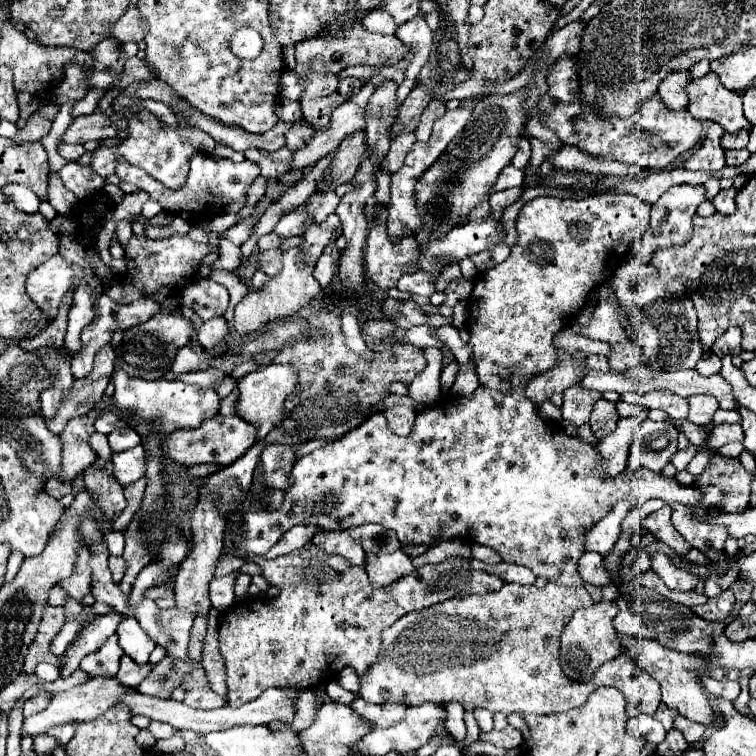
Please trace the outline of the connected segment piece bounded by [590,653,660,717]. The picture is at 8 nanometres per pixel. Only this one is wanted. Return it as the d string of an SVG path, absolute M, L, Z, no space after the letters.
M624 653L602 665L590 681L592 691L598 687L614 687L626 697L626 715L636 717L640 713L652 715L660 705L660 685L648 677L634 661L628 661Z

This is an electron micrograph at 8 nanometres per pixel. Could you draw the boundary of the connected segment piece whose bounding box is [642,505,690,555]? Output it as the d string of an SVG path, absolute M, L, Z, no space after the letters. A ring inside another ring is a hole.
M664 505L662 509L658 509L658 511L654 511L652 515L646 517L646 519L642 521L642 527L644 527L648 533L656 535L662 543L666 543L668 547L672 547L676 553L682 555L682 553L686 553L686 551L690 549L690 543L674 529L670 515L672 515L670 507Z

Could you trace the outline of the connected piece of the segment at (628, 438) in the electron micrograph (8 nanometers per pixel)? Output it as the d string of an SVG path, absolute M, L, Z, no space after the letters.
M642 409L638 415L632 417L624 417L618 421L616 429L598 441L596 451L600 451L600 459L602 463L596 467L598 473L604 479L616 477L618 473L622 473L622 469L626 467L626 459L628 459L628 449L632 443L632 435L636 425L640 425L644 419L648 417L648 409Z

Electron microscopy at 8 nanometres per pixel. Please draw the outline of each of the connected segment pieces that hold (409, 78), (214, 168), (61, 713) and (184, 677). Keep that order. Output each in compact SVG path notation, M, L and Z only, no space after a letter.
M418 13L412 21L406 21L402 27L398 27L396 31L396 37L408 47L414 51L414 57L406 69L406 79L404 83L398 87L398 93L396 93L396 116L400 111L400 105L402 101L408 97L408 93L414 89L414 81L418 79L418 73L422 69L422 65L428 61L428 55L430 55L430 49L432 49L432 31L428 29L426 21L424 21L424 15Z
M198 153L196 157L192 157L190 163L190 189L182 187L182 189L168 189L162 183L148 179L148 177L138 177L138 169L120 161L120 165L116 167L116 175L120 177L120 181L124 183L132 183L136 185L140 191L146 191L150 195L150 199L158 201L168 213L172 215L180 215L180 217L190 217L190 223L202 223L208 217L214 217L218 213L236 213L242 209L244 201L246 201L246 189L248 189L248 181L254 181L260 175L260 169L256 163L252 161L242 161L242 163L234 163L230 159L222 159L222 161L214 161L208 153Z
M110 677L108 681L104 681L104 679L88 679L82 685L76 685L76 687L68 689L68 691L52 695L52 699L50 699L50 703L48 703L48 707L44 711L24 719L22 733L30 735L30 737L36 737L40 733L46 733L52 727L60 727L60 725L66 725L66 723L72 723L72 721L90 721L92 717L96 717L96 715L104 713L108 707L112 707L112 701L116 701L116 697L120 697L120 693L126 693L126 691L128 689L124 689L122 685L116 685L114 677Z
M164 657L160 663L156 663L150 671L150 675L140 683L136 689L142 695L158 697L158 699L168 699L172 691L180 685L186 685L186 689L192 687L206 687L208 679L202 669L202 665L192 663L190 659L186 661L172 661Z

